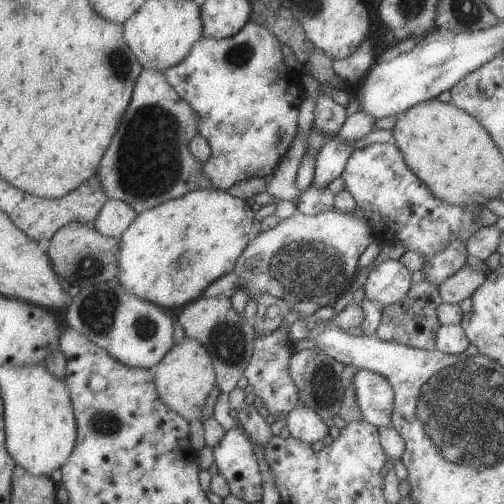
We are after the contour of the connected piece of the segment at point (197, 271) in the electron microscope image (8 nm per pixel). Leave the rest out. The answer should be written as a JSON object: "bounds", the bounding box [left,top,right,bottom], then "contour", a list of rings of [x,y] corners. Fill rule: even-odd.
{"bounds":[116,189,255,308],"contour":[[[198,189],[182,195],[180,198],[166,201],[154,208],[145,210],[134,219],[134,222],[124,231],[120,238],[119,254],[118,254],[118,272],[116,278],[120,281],[122,288],[128,290],[131,295],[153,302],[162,308],[182,308],[182,306],[195,301],[203,296],[203,292],[207,286],[210,286],[215,280],[218,280],[224,274],[228,274],[235,265],[236,259],[243,253],[243,250],[251,241],[255,226],[255,212],[252,211],[252,202],[247,202],[244,199],[232,196],[223,189]]]}

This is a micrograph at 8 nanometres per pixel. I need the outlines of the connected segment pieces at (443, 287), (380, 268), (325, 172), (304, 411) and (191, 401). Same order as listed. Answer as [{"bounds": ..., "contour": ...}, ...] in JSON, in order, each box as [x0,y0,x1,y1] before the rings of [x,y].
[{"bounds":[438,261,492,304],"contour":[[[484,261],[478,262],[476,266],[468,263],[462,266],[454,276],[450,276],[438,286],[443,303],[459,304],[462,300],[472,297],[491,270],[492,267]]]},{"bounds":[364,259,413,307],"contour":[[[387,259],[374,265],[364,284],[365,298],[382,307],[402,301],[412,287],[413,273],[400,260]]]},{"bounds":[313,135,356,188],"contour":[[[338,135],[327,136],[324,146],[320,149],[320,152],[317,154],[315,158],[315,173],[313,176],[313,184],[318,188],[326,188],[333,181],[336,180],[339,176],[341,176],[342,172],[344,172],[346,163],[350,158],[350,155],[354,152],[353,145],[356,141],[352,143],[347,143],[343,141],[341,138],[338,138]]]},{"bounds":[286,404,329,445],"contour":[[[302,404],[293,408],[286,419],[291,436],[308,444],[312,445],[329,434],[326,421],[317,412]]]},{"bounds":[153,337,217,423],"contour":[[[186,337],[182,343],[172,345],[170,352],[153,369],[161,401],[189,423],[193,420],[204,420],[203,406],[217,385],[217,374],[207,350],[197,340]]]}]

